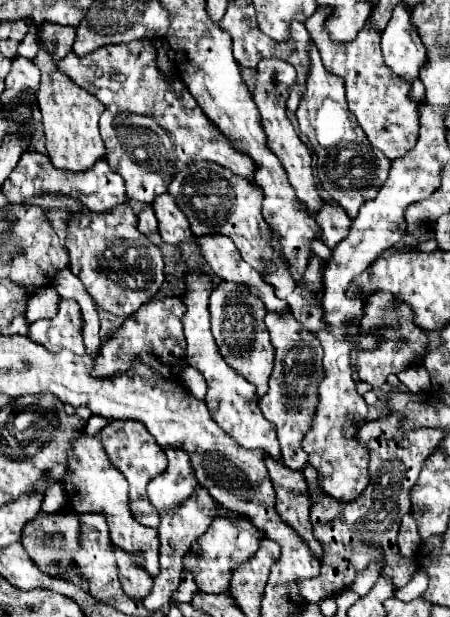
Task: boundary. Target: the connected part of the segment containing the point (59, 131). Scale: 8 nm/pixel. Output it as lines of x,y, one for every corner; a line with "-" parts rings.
44,24
40,28
40,52
32,60
42,74
40,90
38,90
38,106
42,112
42,124
46,132
46,150
50,162
66,172
86,172
96,164
96,160
104,160
104,144
98,132
98,118
104,112
104,104
96,100
96,96
88,94
80,86
76,86
68,76
60,74
56,60
62,60
74,44
76,28

